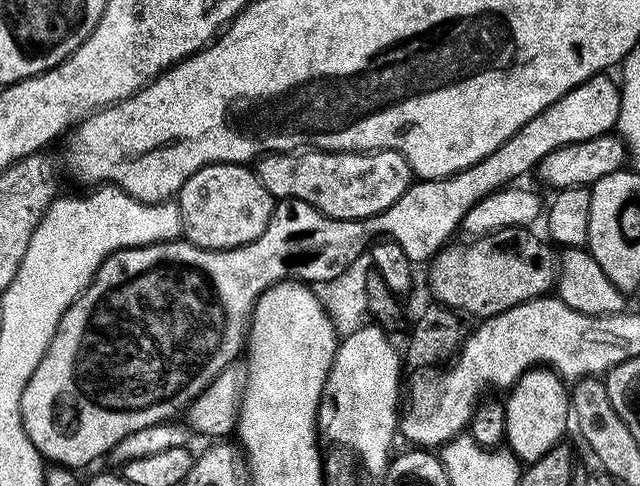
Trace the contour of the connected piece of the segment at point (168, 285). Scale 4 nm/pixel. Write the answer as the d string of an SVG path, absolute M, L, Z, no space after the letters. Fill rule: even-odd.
M608 74L592 76L586 82L574 86L569 92L562 94L562 98L558 98L553 104L546 106L546 110L542 110L542 114L530 118L530 122L526 122L526 126L518 129L498 150L494 150L486 158L479 160L472 168L464 168L461 172L455 172L452 176L445 176L442 180L417 179L408 187L406 194L402 194L402 198L398 198L398 202L394 202L394 206L390 206L390 210L386 210L377 216L371 216L365 220L339 220L322 214L314 206L310 206L310 202L276 200L272 209L270 226L266 226L263 234L246 246L227 248L226 250L210 250L209 248L194 246L183 238L177 238L165 240L163 244L144 244L141 248L123 248L114 254L110 254L102 262L102 266L96 271L94 278L86 286L86 290L66 310L66 314L56 327L56 333L52 335L52 341L42 358L42 362L38 362L38 370L34 370L34 374L30 374L30 382L26 382L26 390L22 390L22 402L20 403L22 406L22 422L26 426L26 434L30 434L30 442L34 442L34 446L40 451L40 455L45 461L51 462L53 465L64 465L65 468L71 470L81 470L80 468L86 467L87 464L94 463L99 456L107 457L112 448L118 445L118 442L122 438L126 438L128 434L133 434L136 430L143 430L148 426L154 426L164 421L175 421L181 413L187 410L198 398L198 394L202 394L206 390L206 386L210 386L210 382L214 382L214 378L218 378L218 374L222 374L224 369L235 361L232 359L239 352L241 355L241 352L245 349L248 325L252 319L252 307L256 304L256 299L270 285L279 284L281 280L287 280L289 277L307 282L312 286L322 284L328 279L337 278L338 274L342 274L351 263L365 255L373 241L380 237L390 238L394 243L400 244L406 257L412 261L413 265L420 266L420 263L423 265L425 262L431 261L432 257L455 237L452 235L455 234L456 228L458 232L458 229L463 225L464 215L468 213L470 206L474 206L491 192L497 192L499 188L519 181L516 179L519 176L526 175L531 168L533 171L544 161L546 154L550 154L567 144L586 142L586 138L607 136L616 128L616 123L620 117L620 84L617 81L612 81L610 77L611 75Z

